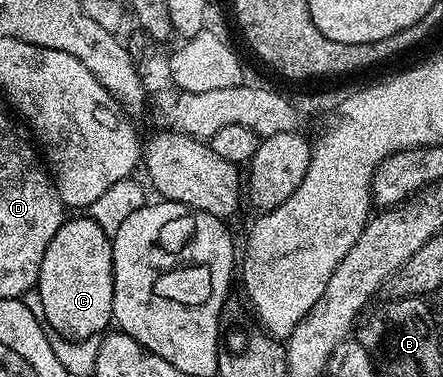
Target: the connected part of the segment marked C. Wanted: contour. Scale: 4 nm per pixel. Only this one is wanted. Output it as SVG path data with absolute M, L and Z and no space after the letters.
M73 215L62 221L59 231L55 231L55 239L43 251L35 288L43 299L46 323L59 334L78 343L104 334L113 321L111 237L88 215Z

